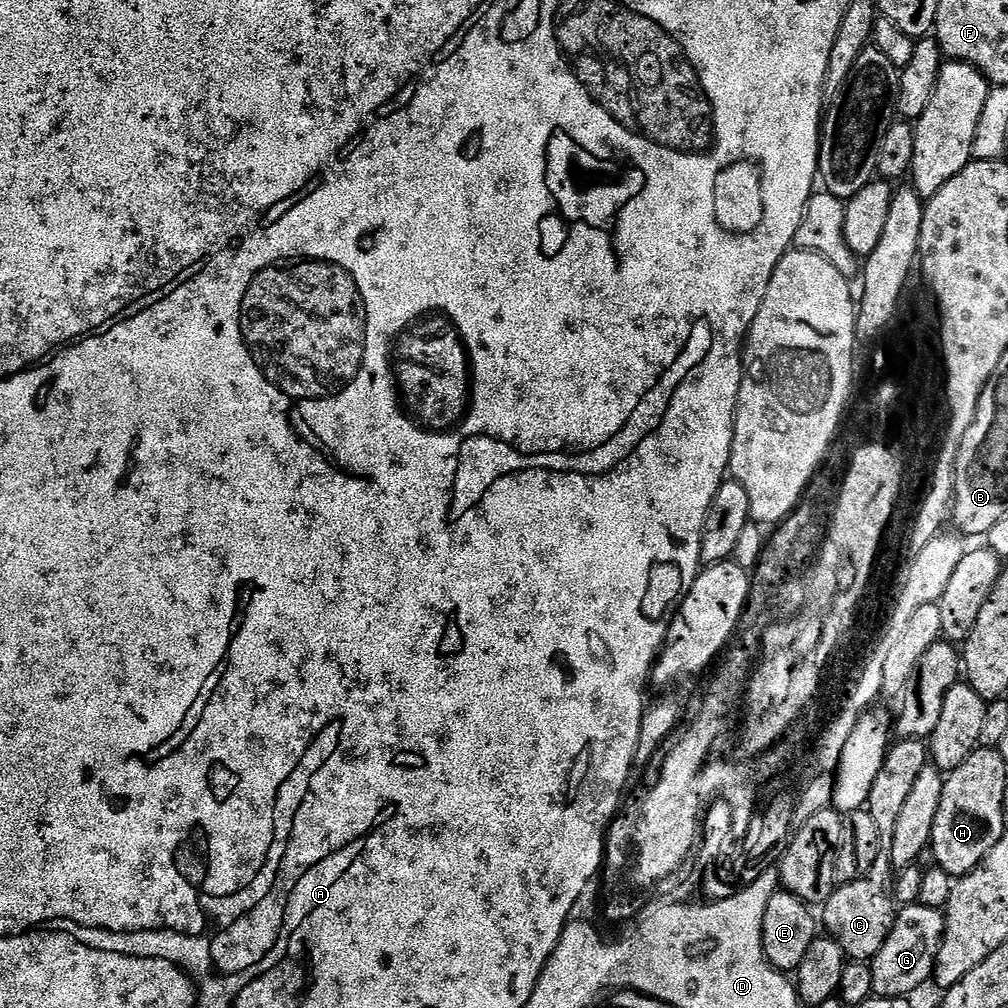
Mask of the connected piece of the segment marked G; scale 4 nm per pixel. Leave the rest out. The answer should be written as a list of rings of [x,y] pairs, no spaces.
[[[919,902],[901,907],[895,913],[892,929],[882,942],[882,950],[872,961],[872,994],[886,998],[908,998],[915,988],[931,981],[936,967],[936,955],[944,937],[944,913]]]

